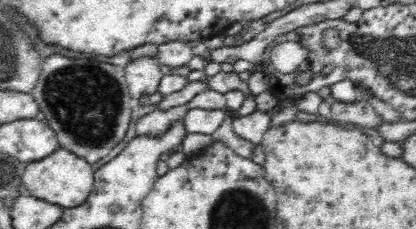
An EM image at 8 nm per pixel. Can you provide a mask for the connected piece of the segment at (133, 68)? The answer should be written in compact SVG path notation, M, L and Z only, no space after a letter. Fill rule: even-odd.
M158 56L131 59L124 69L129 92L136 103L145 95L156 92L163 76Z

